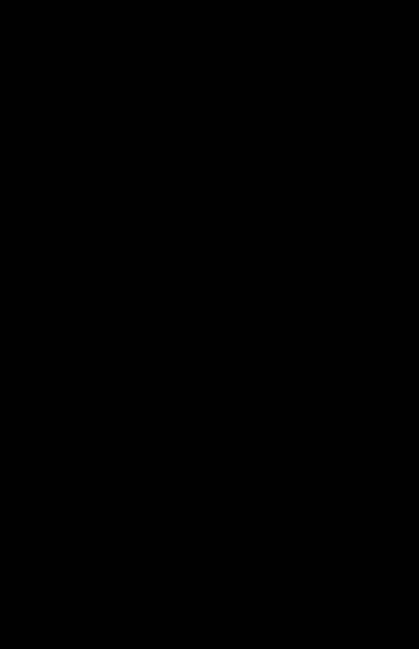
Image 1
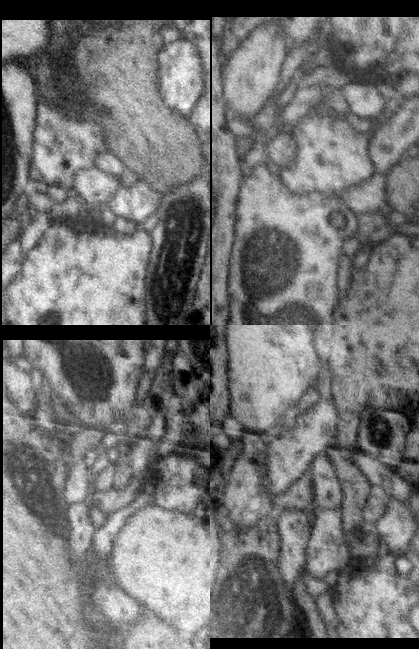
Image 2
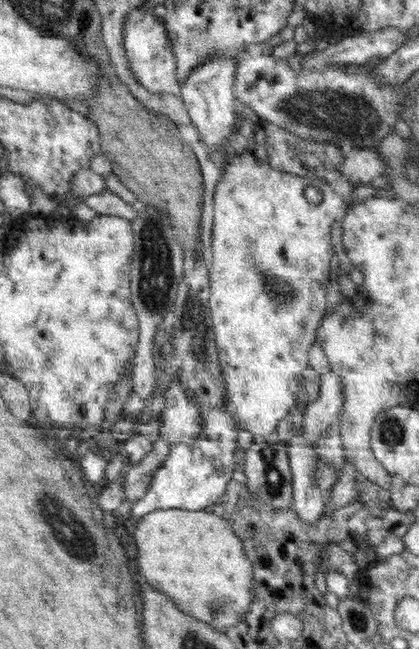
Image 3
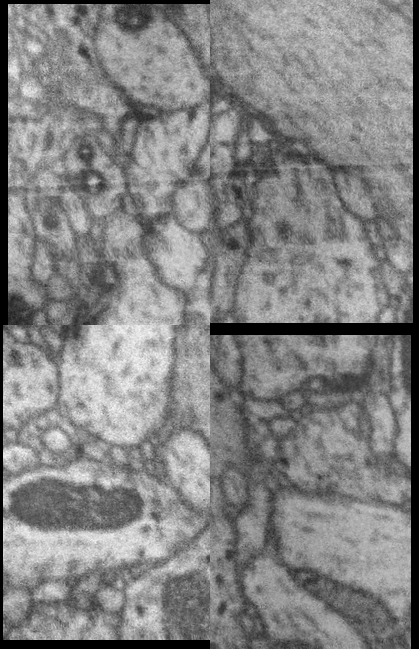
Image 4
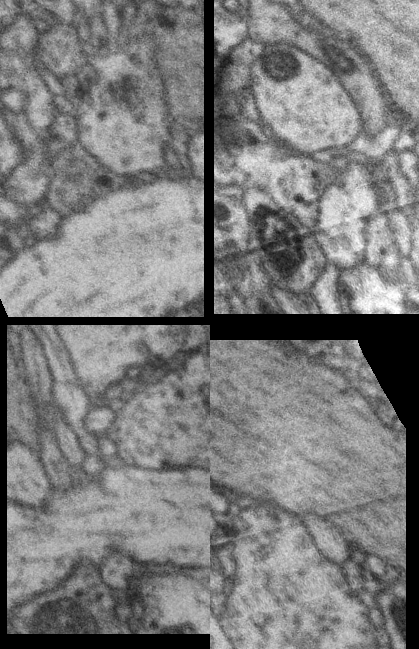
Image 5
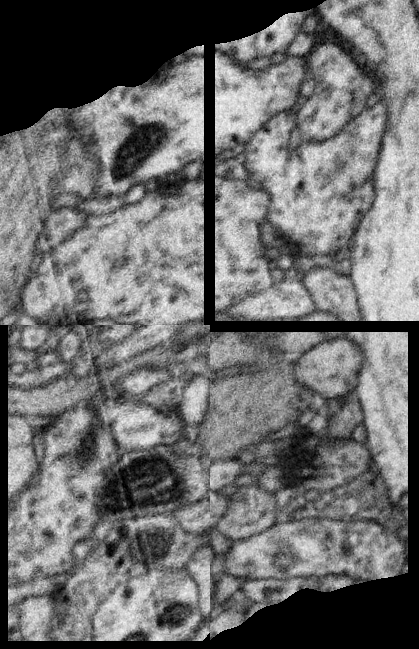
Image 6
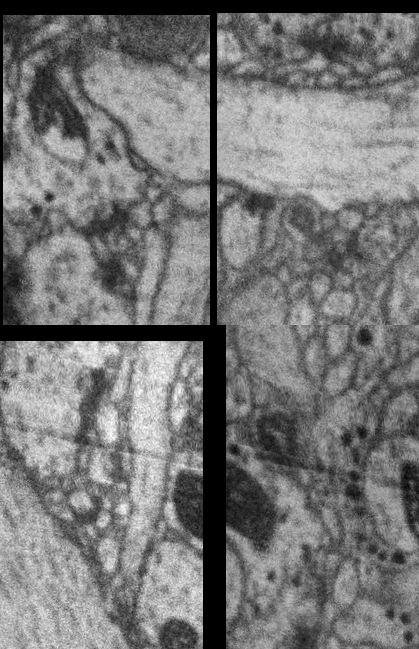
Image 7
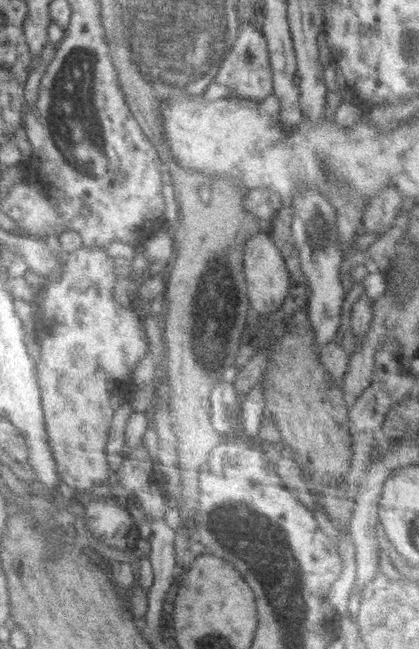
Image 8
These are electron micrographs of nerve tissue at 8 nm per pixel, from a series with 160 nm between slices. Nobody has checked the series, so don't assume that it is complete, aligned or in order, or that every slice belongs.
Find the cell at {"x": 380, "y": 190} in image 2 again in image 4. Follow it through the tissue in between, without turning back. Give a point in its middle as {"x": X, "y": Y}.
{"x": 14, "y": 457}

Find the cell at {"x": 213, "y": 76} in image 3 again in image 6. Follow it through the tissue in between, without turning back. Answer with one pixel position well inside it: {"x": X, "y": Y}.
{"x": 331, "y": 368}

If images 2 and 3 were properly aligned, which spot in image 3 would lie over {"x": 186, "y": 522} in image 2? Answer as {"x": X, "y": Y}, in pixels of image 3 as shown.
{"x": 194, "y": 513}

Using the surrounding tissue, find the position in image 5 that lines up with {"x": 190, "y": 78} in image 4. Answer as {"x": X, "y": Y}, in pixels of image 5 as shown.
{"x": 354, "y": 113}

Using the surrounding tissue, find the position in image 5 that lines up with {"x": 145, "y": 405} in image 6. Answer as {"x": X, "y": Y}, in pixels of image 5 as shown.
{"x": 366, "y": 258}

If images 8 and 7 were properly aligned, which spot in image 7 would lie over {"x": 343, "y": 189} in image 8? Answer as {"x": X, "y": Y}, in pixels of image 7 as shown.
{"x": 327, "y": 175}

